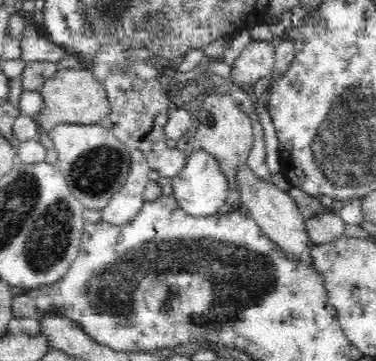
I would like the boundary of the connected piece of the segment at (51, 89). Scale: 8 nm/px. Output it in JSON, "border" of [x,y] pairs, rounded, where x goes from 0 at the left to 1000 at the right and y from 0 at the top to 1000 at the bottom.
{"border":[[[215,183],[205,191],[157,191],[146,211],[130,216],[106,249],[120,280],[120,302],[101,319],[101,343],[130,377],[133,366],[168,341],[250,346],[266,338],[293,313],[290,283],[277,227],[266,227],[247,208],[242,191]]]}

